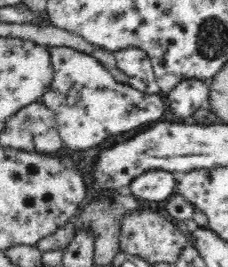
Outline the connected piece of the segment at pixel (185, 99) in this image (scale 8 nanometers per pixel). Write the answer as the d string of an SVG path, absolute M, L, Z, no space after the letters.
M197 79L180 82L166 96L166 107L173 121L183 123L191 121L191 116L199 108L205 107L209 98L209 83Z

